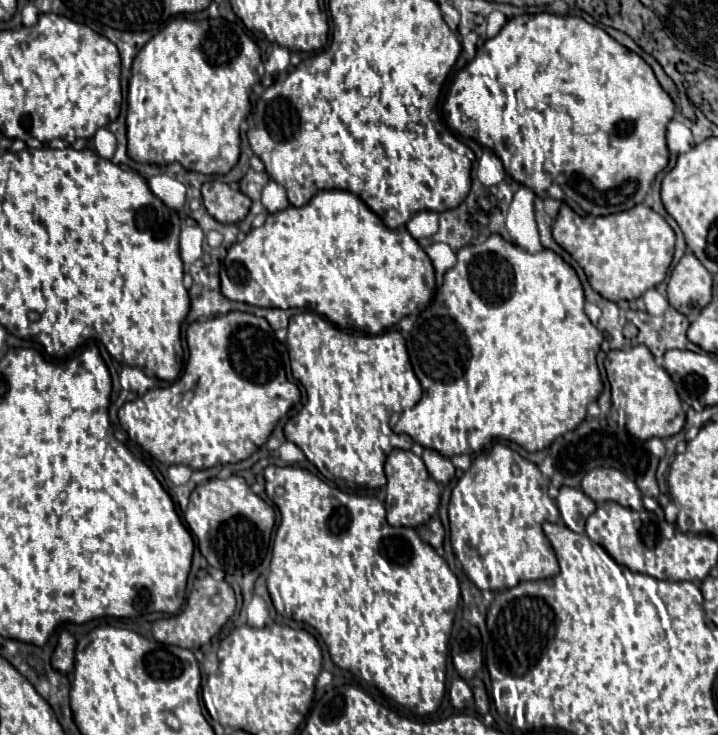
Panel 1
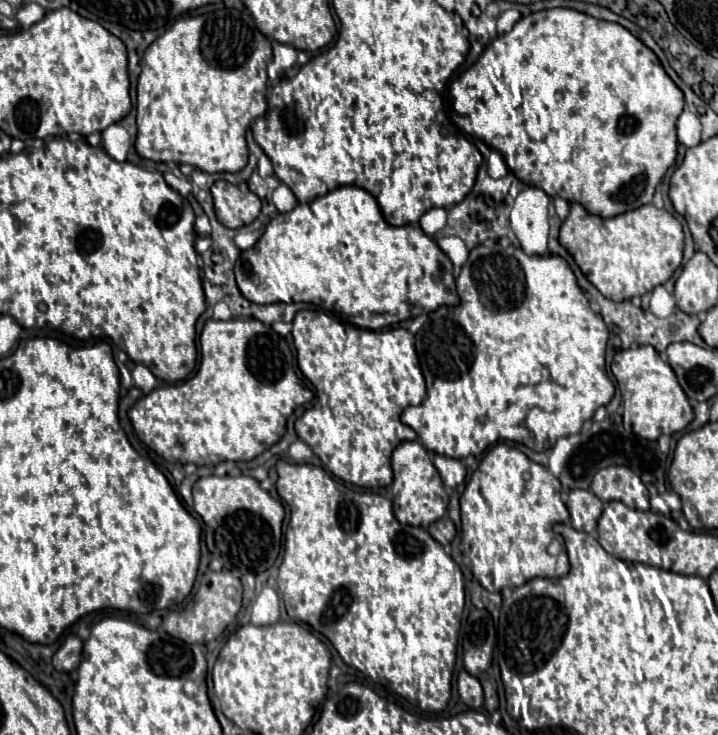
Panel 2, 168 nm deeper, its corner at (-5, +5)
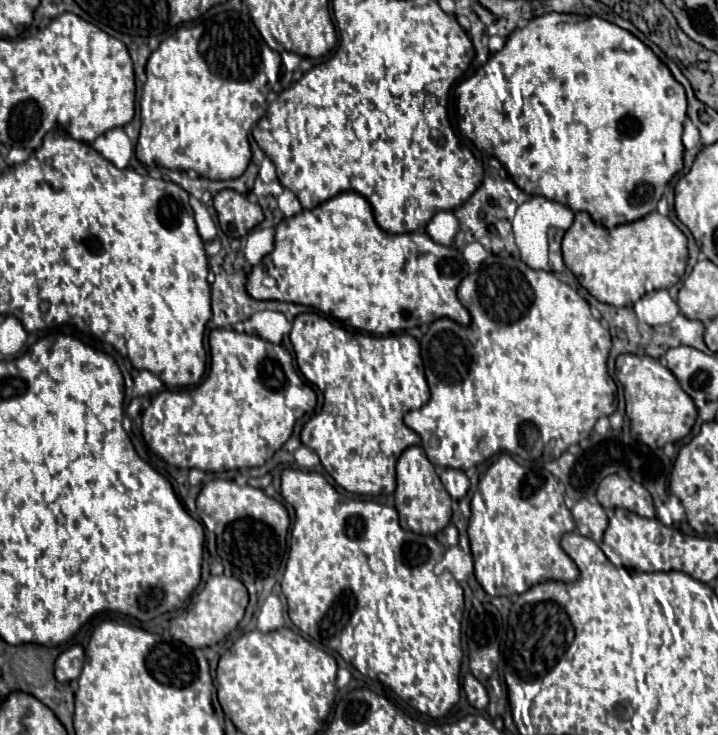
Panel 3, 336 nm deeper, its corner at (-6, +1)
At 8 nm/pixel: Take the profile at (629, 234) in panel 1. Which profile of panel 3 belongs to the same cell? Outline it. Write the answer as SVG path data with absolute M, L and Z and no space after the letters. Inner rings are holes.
M578 212L564 234L562 254L564 264L596 300L612 306L632 306L646 292L670 288L684 276L688 248L684 232L658 212L612 230L594 224L586 212Z

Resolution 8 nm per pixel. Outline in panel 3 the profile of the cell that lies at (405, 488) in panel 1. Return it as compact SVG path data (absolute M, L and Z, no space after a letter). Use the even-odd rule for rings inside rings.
M410 446L406 452L402 452L398 464L396 464L396 510L400 514L400 526L404 530L412 530L416 534L438 534L452 516L452 498L442 486L434 464L428 460L422 446ZM438 490L438 496L436 496Z

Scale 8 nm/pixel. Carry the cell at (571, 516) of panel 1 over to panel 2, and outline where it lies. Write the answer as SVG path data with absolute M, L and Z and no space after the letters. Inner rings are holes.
M571 490L567 500L567 510L571 514L573 528L591 534L595 532L597 520L603 510L603 502L589 490Z

